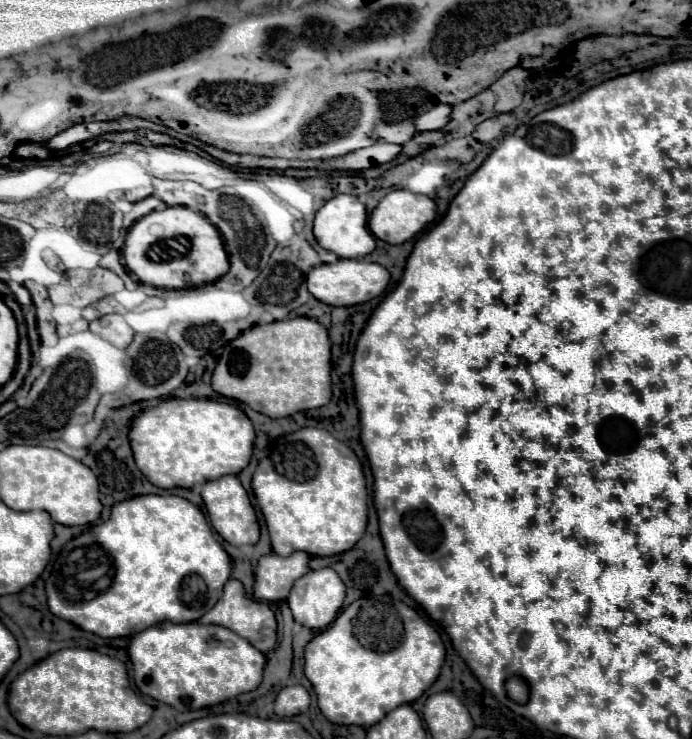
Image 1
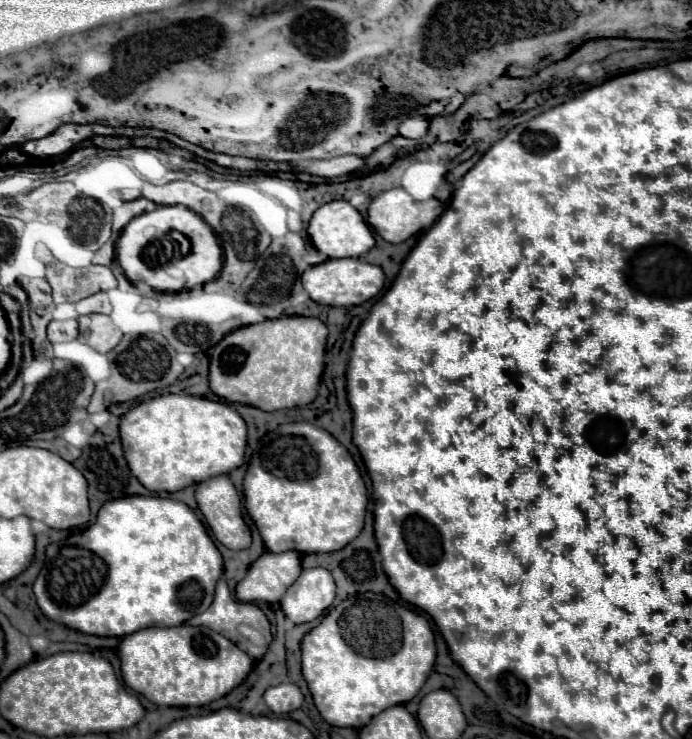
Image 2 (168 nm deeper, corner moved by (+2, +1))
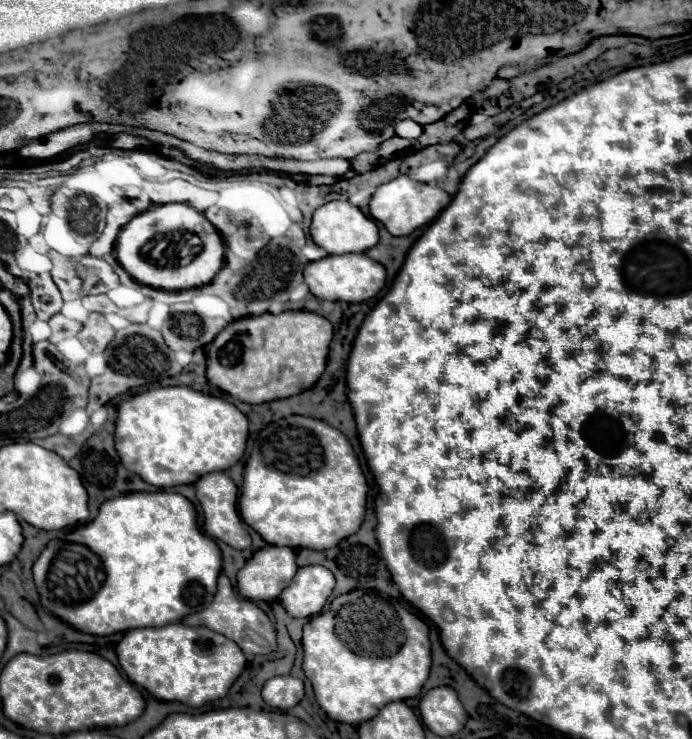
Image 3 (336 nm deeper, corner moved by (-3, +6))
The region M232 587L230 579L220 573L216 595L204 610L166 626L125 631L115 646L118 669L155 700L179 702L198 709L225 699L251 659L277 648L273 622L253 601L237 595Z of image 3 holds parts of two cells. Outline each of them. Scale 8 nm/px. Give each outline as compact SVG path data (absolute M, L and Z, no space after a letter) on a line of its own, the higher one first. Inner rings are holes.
M220 573L217 578L216 595L210 606L198 613L185 616L181 620L182 623L187 626L205 626L213 632L226 636L242 650L248 662L256 656L270 654L277 648L277 632L273 622L253 601L237 595L232 587L230 579Z
M182 621L127 630L115 646L115 653L118 669L153 699L179 702L195 709L225 699L248 663L242 650L226 636L205 626L187 626Z

